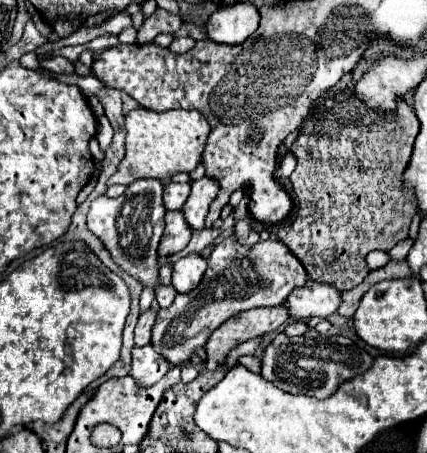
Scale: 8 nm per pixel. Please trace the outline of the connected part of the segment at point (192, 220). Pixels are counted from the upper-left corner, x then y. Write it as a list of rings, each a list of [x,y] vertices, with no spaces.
[[[199,178],[191,184],[189,200],[183,206],[183,216],[191,230],[205,228],[205,216],[215,194],[217,194],[217,182],[213,182],[211,178]]]

